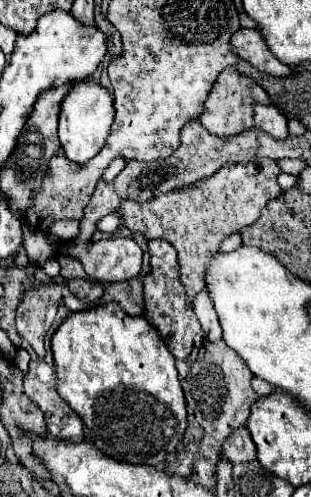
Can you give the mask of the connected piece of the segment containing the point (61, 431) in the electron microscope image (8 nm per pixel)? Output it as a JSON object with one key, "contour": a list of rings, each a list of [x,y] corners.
{"contour":[[[24,379],[24,389],[30,399],[38,403],[44,411],[44,419],[48,425],[50,435],[82,441],[82,419],[78,413],[58,395],[56,383],[40,383],[38,379]]]}

